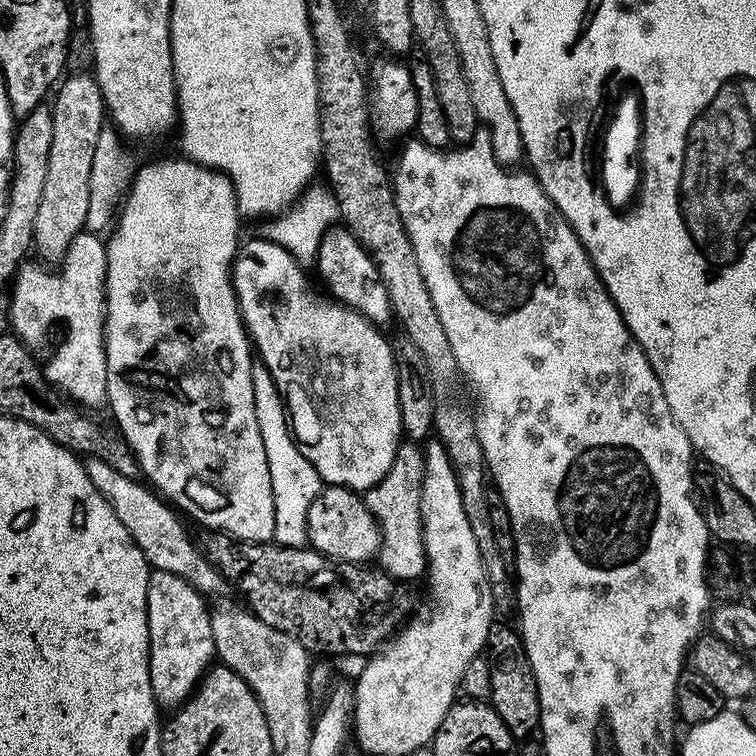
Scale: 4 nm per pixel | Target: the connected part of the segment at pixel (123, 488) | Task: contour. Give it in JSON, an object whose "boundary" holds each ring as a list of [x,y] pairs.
{"boundary":[[[89,459],[86,467],[90,482],[94,482],[96,489],[110,502],[114,514],[118,514],[118,522],[126,526],[130,538],[134,538],[138,550],[142,550],[155,571],[186,578],[186,582],[194,585],[205,597],[223,594],[224,588],[226,589],[224,575],[204,555],[197,541],[196,544],[192,541],[191,534],[184,529],[185,521],[173,507],[165,503],[147,483],[126,474],[118,474],[118,470],[114,470],[114,466],[106,466],[106,462]]]}

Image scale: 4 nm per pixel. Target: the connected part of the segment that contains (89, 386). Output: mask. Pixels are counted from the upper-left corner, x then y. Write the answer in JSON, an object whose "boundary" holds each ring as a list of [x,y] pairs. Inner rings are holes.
{"boundary":[[[81,230],[64,251],[60,272],[47,272],[45,265],[21,263],[10,284],[12,327],[18,339],[40,361],[48,383],[55,386],[69,401],[85,410],[104,408],[108,402],[108,367],[104,349],[104,283],[108,250],[105,241],[95,232]]]}

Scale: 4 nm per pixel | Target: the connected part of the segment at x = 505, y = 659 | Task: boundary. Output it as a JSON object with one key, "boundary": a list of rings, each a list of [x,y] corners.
{"boundary":[[[493,622],[484,646],[490,666],[490,706],[514,738],[535,733],[540,726],[538,686],[534,682],[534,670],[530,666],[530,658],[526,658],[524,640],[519,631],[513,625],[511,628],[508,624]]]}

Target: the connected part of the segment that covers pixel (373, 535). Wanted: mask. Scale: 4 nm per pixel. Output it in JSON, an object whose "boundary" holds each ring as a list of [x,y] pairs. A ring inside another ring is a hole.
{"boundary":[[[321,487],[314,502],[310,502],[310,510],[306,514],[306,526],[308,527],[308,544],[323,556],[328,556],[334,561],[346,564],[364,564],[371,556],[373,559],[380,551],[379,525],[370,514],[370,510],[364,505],[363,499],[350,488]]]}

